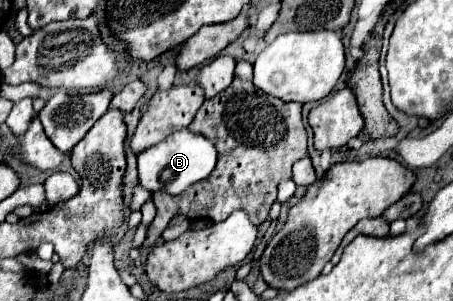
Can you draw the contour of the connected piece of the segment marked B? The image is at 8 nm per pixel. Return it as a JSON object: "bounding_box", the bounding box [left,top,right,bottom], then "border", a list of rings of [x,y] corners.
{"bounding_box":[138,127,218,195],"border":[[[188,127],[170,133],[164,141],[148,147],[138,155],[138,179],[148,191],[166,191],[170,195],[180,195],[190,185],[206,179],[216,167],[218,151],[212,141],[200,133],[192,133]]]}

